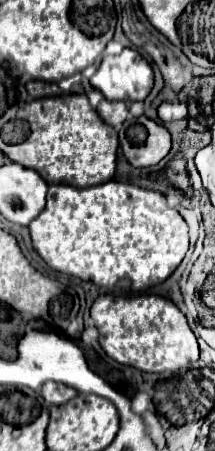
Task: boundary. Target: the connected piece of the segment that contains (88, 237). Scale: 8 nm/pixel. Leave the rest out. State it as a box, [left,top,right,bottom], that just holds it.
[28,181,188,291]

